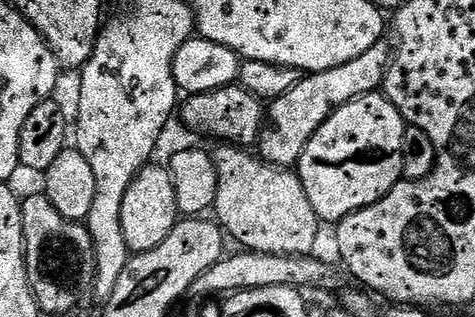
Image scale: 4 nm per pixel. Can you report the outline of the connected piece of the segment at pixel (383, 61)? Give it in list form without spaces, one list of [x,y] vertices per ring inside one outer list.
[[[385,39],[378,40],[376,46],[372,46],[372,50],[364,50],[364,54],[360,54],[360,58],[352,58],[352,62],[344,62],[344,66],[332,66],[332,70],[303,75],[302,81],[296,86],[292,86],[292,90],[288,90],[288,94],[280,94],[280,98],[269,101],[266,126],[256,145],[257,155],[267,164],[272,164],[276,168],[293,169],[297,165],[298,159],[304,154],[304,146],[308,146],[312,134],[316,134],[316,130],[320,130],[320,126],[337,108],[381,89],[392,59],[391,45],[389,43],[386,45],[386,43]]]

